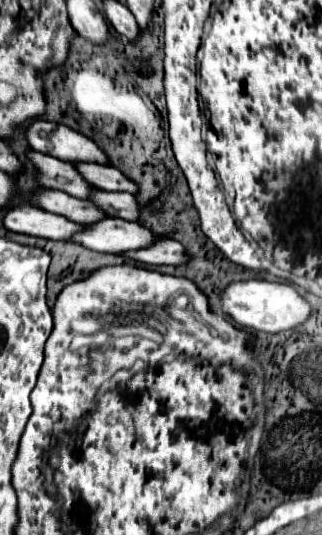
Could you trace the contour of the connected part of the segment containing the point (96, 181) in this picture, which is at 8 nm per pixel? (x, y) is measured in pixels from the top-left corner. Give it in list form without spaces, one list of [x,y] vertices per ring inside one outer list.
[[[74,162],[74,168],[78,170],[78,174],[90,184],[96,186],[100,190],[108,190],[108,192],[130,192],[134,194],[134,184],[130,184],[130,180],[126,180],[126,176],[122,176],[122,172],[118,172],[118,168],[110,166],[110,164],[98,164],[98,162]]]

